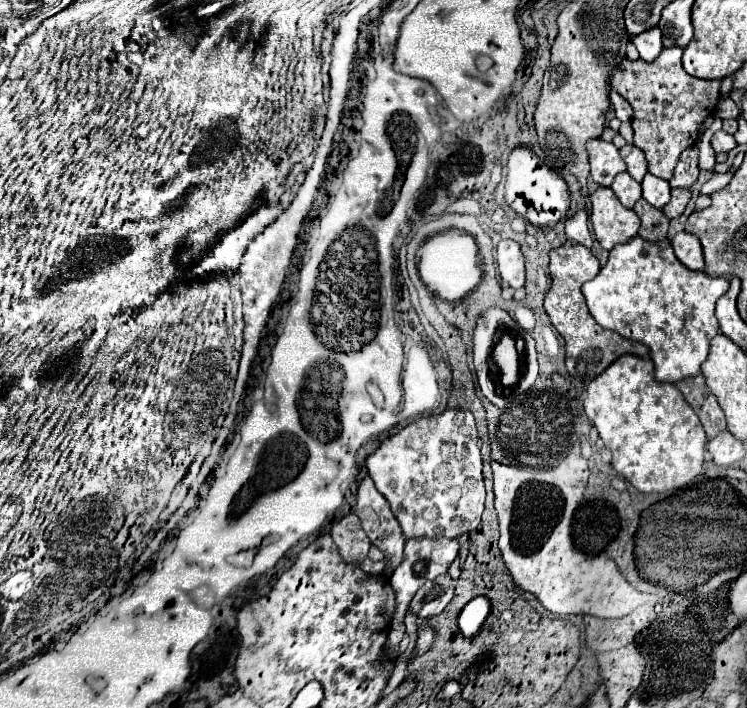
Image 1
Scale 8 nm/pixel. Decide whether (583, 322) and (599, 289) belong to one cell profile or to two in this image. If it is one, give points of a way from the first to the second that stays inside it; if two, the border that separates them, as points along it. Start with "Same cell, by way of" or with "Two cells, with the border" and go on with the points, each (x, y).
Two cells, with the border (601, 267), (599, 274), (592, 281), (582, 284), (581, 287), (588, 310), (602, 328), (607, 328), (617, 332), (624, 338), (635, 341)

